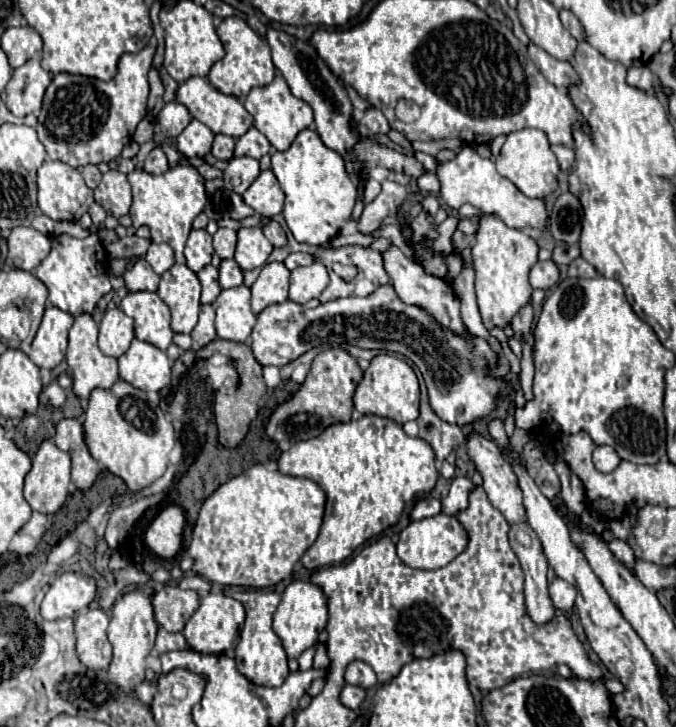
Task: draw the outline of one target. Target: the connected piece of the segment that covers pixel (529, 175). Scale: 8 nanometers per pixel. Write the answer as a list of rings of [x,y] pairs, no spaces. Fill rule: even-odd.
[[[524,128],[508,134],[500,150],[500,156],[496,158],[496,170],[528,198],[546,198],[558,188],[558,172],[560,172],[558,160],[550,150],[546,134],[534,128]]]

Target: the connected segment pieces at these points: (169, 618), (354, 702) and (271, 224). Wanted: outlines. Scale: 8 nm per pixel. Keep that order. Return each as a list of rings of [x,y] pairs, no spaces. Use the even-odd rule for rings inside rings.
[[[164,586],[160,588],[154,598],[154,614],[162,628],[168,632],[182,632],[186,620],[196,612],[200,604],[200,596],[194,590],[182,590],[178,586]]]
[[[346,684],[346,686],[342,688],[342,694],[340,694],[340,702],[342,702],[344,706],[348,706],[348,708],[356,710],[356,708],[358,708],[358,706],[362,704],[364,696],[366,696],[364,688],[360,688],[360,686],[350,686],[350,684]]]
[[[268,220],[268,222],[262,226],[262,232],[264,232],[264,236],[270,240],[270,244],[276,246],[276,248],[280,248],[280,246],[286,244],[286,234],[284,234],[284,230],[280,228],[280,224],[278,224],[276,220]]]

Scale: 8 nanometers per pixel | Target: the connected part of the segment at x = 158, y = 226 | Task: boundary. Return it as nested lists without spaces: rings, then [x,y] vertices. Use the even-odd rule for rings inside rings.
[[[178,164],[168,168],[164,174],[154,176],[144,172],[142,168],[134,168],[128,174],[128,182],[132,187],[132,204],[129,215],[134,228],[148,226],[152,242],[170,244],[176,254],[176,264],[186,264],[184,246],[192,230],[194,218],[204,210],[206,194],[204,194],[204,178],[196,172],[194,166]]]

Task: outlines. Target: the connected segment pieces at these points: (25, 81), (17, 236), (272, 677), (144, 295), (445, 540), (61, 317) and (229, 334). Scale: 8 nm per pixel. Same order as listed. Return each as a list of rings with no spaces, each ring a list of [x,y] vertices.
[[[32,58],[24,66],[16,68],[6,86],[8,110],[18,118],[38,112],[42,108],[42,98],[50,80],[52,74],[40,66],[38,58]]]
[[[14,228],[12,234],[8,236],[8,258],[6,266],[8,268],[20,268],[26,272],[32,272],[48,254],[50,254],[50,238],[40,234],[34,228]]]
[[[248,588],[241,591],[230,589],[226,594],[236,600],[240,600],[246,608],[246,622],[244,622],[244,630],[240,634],[240,642],[236,646],[236,664],[238,670],[254,684],[262,684],[262,686],[280,686],[286,676],[290,674],[288,670],[288,660],[286,660],[286,652],[284,646],[280,642],[280,638],[276,636],[276,632],[272,630],[272,616],[278,608],[280,602],[280,594],[276,594],[273,590]]]
[[[128,292],[120,308],[134,320],[136,338],[166,350],[172,344],[170,310],[156,292]]]
[[[438,514],[426,520],[414,520],[410,522],[398,540],[396,552],[400,556],[400,560],[404,564],[408,564],[410,568],[422,568],[422,570],[434,570],[434,568],[442,568],[448,562],[452,562],[458,554],[462,554],[466,550],[466,530],[462,528],[462,524],[448,514]]]
[[[48,306],[42,324],[36,332],[36,338],[32,342],[30,360],[34,360],[34,364],[38,364],[40,368],[48,368],[48,370],[56,368],[66,356],[68,332],[72,324],[74,318],[68,312]]]
[[[238,286],[222,290],[214,302],[214,308],[218,338],[246,342],[256,322],[256,316],[250,310],[250,288]]]

